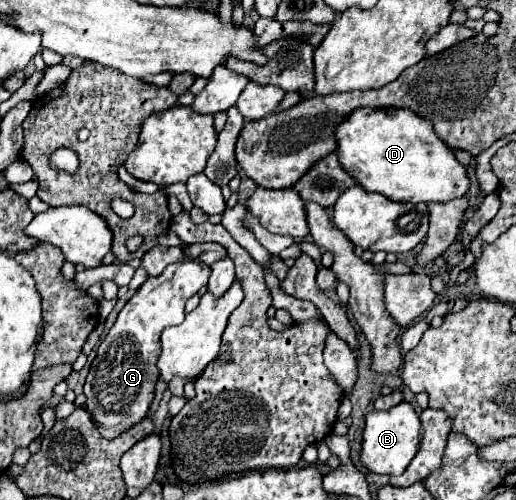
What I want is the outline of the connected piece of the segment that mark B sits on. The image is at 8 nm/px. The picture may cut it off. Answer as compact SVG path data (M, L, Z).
M401 401L397 407L389 411L371 411L365 417L365 431L363 431L363 451L361 461L363 465L381 475L399 475L415 457L421 443L421 421L415 409Z

